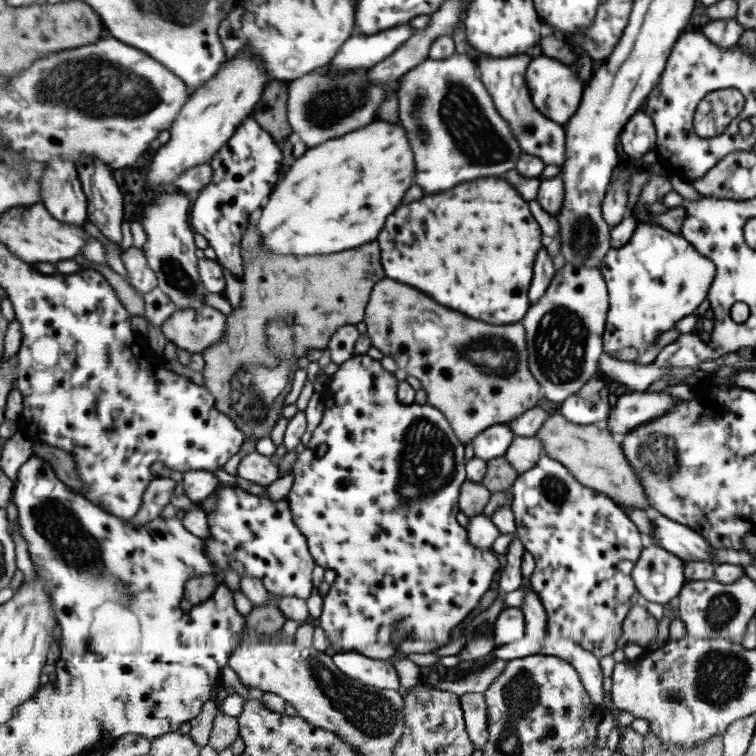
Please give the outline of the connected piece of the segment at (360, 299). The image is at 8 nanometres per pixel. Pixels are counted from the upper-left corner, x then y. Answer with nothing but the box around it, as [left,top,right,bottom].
[201,214,386,439]

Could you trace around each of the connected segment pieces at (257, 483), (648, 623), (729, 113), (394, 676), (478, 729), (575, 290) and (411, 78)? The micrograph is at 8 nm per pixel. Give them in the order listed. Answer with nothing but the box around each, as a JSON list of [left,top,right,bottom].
[[238,451,281,488],[623,604,657,647],[692,88,744,138],[332,651,402,690],[460,692,489,750],[522,264,610,403],[398,54,525,194]]

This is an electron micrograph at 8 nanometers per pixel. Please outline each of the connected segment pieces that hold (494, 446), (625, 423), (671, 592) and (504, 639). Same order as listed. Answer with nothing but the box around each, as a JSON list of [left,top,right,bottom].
[[471,424,515,462],[604,390,679,438],[633,546,683,604],[494,607,526,646]]

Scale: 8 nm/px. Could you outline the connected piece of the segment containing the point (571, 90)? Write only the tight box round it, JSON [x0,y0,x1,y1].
[526,55,585,127]

